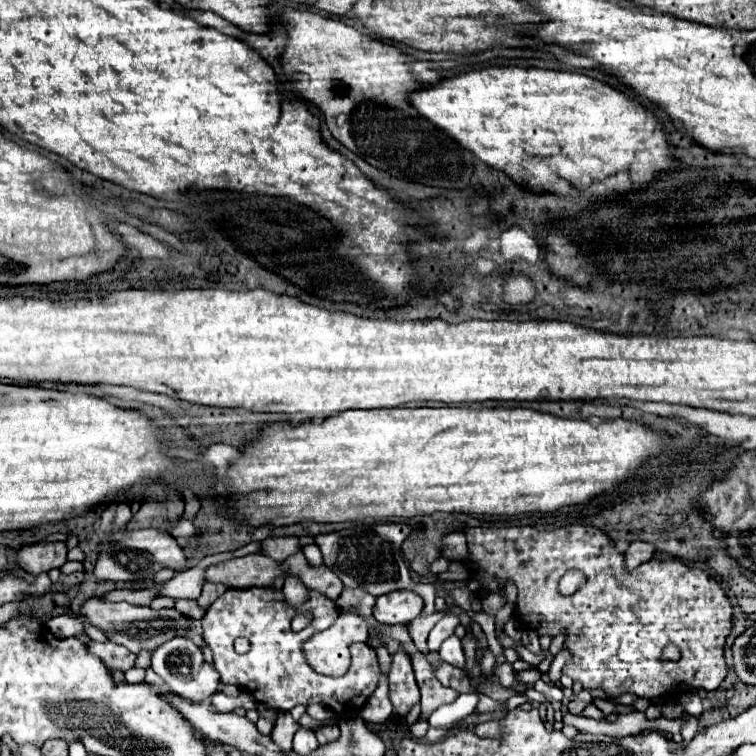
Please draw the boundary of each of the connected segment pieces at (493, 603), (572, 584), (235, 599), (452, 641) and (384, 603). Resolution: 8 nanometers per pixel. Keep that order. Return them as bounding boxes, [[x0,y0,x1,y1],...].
[[483,595,503,615],[559,571,585,595],[203,587,379,711],[438,635,466,669],[373,591,423,625]]

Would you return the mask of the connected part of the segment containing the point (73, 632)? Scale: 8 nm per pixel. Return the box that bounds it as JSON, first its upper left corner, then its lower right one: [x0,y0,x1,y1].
[47,615,85,639]

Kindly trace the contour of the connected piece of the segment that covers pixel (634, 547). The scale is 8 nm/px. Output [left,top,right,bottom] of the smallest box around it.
[625,541,655,569]

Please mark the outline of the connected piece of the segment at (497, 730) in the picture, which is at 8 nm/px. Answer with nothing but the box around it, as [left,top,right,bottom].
[473,721,501,737]

